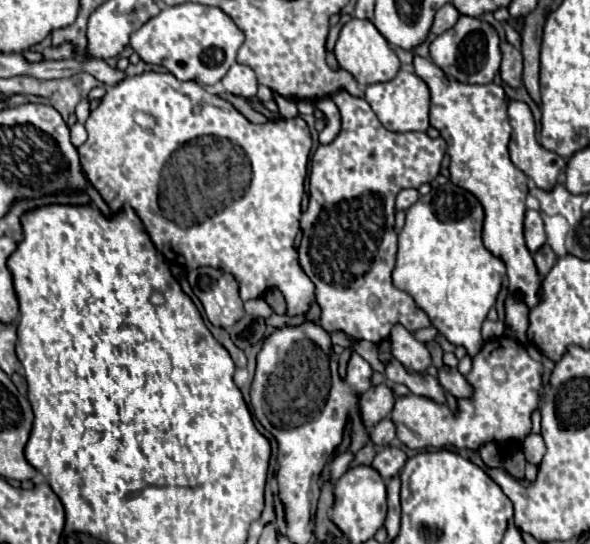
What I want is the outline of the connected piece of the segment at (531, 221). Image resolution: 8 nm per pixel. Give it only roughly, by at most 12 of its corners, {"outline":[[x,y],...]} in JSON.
{"outline":[[525,213],[525,241],[531,253],[545,245],[543,217]]}

